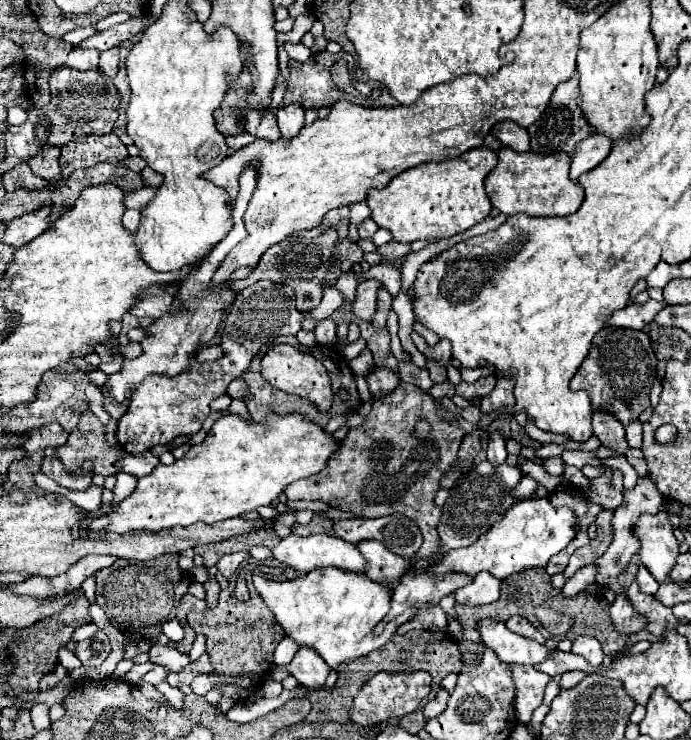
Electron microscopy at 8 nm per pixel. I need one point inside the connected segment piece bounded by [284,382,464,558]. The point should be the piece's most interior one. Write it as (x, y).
(380, 468)

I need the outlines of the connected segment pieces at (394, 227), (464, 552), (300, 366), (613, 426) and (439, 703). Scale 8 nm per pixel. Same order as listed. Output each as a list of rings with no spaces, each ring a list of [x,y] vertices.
[[[476,148],[476,150],[468,150],[456,158],[448,158],[442,162],[424,162],[418,164],[416,168],[410,168],[398,176],[394,176],[384,188],[378,190],[368,190],[368,198],[366,204],[372,210],[372,220],[380,226],[392,232],[396,242],[402,244],[412,244],[416,240],[442,240],[454,234],[460,234],[468,228],[472,228],[474,224],[482,222],[490,210],[492,204],[488,200],[488,194],[484,190],[484,178],[488,176],[488,172],[496,166],[496,152],[492,152],[490,148]]]
[[[548,498],[518,500],[516,504],[512,504],[512,508],[508,508],[508,512],[504,512],[502,520],[498,520],[488,532],[478,536],[474,544],[442,554],[440,562],[428,568],[428,574],[442,576],[448,572],[464,572],[476,576],[478,572],[486,570],[502,580],[526,568],[544,568],[548,560],[560,550],[564,550],[576,536],[574,524],[576,518],[572,516],[572,510],[550,506]]]
[[[290,344],[272,346],[264,354],[262,376],[278,390],[284,390],[288,394],[296,394],[296,396],[302,396],[302,398],[310,400],[312,404],[316,404],[316,408],[320,412],[328,412],[330,406],[332,406],[332,388],[330,388],[330,378],[328,378],[328,372],[326,372],[324,364],[320,360],[316,360],[312,354],[300,352],[298,348],[294,348]]]
[[[596,410],[592,416],[592,428],[602,446],[612,450],[612,456],[624,456],[630,448],[624,438],[624,426],[614,416],[608,416],[608,412]]]
[[[440,688],[438,694],[436,694],[436,698],[430,700],[430,702],[426,702],[426,706],[424,706],[424,716],[426,716],[426,720],[430,720],[430,718],[434,718],[436,714],[440,714],[440,712],[446,708],[448,698],[450,698],[450,692],[448,692],[446,688]]]

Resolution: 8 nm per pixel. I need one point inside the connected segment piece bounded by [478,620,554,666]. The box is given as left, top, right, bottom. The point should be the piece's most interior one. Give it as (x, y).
(512, 649)

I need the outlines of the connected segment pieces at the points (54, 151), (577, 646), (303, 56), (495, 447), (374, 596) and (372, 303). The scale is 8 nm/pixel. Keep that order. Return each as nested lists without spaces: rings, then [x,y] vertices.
[[[46,146],[40,156],[36,154],[28,164],[32,168],[32,172],[40,178],[46,180],[46,186],[50,188],[56,188],[56,184],[60,184],[62,178],[62,172],[60,172],[60,164],[58,164],[58,154],[60,154],[60,148],[58,146]]]
[[[578,636],[578,638],[574,640],[572,652],[584,656],[592,666],[600,666],[600,664],[602,664],[602,658],[604,658],[600,642],[596,642],[596,640],[590,638],[590,636]]]
[[[302,42],[298,44],[290,44],[290,58],[296,62],[306,62],[312,56],[312,50],[306,48]]]
[[[494,432],[488,442],[488,462],[500,466],[506,460],[506,446],[500,432]]]
[[[318,568],[300,576],[296,580],[274,582],[254,576],[254,588],[262,596],[264,604],[274,614],[276,622],[284,628],[284,632],[298,644],[316,650],[330,668],[336,668],[342,662],[352,662],[360,656],[366,656],[388,642],[397,628],[414,616],[414,608],[388,622],[379,636],[372,634],[372,628],[388,614],[390,610],[390,592],[386,586],[368,580],[366,576],[358,576],[352,572],[344,572],[338,568]]]
[[[362,280],[362,288],[358,290],[356,302],[352,304],[352,314],[362,322],[372,322],[376,312],[376,292],[380,288],[378,280]]]

